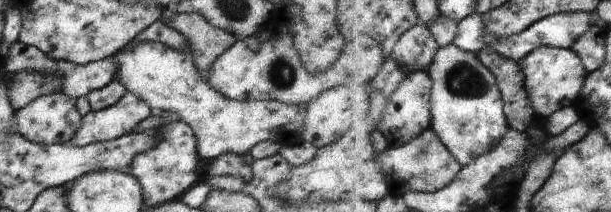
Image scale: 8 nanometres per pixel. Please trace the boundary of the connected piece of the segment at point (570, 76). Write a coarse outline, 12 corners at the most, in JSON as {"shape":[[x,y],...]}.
{"shape":[[537,47],[520,63],[537,116],[576,105],[581,55]]}

